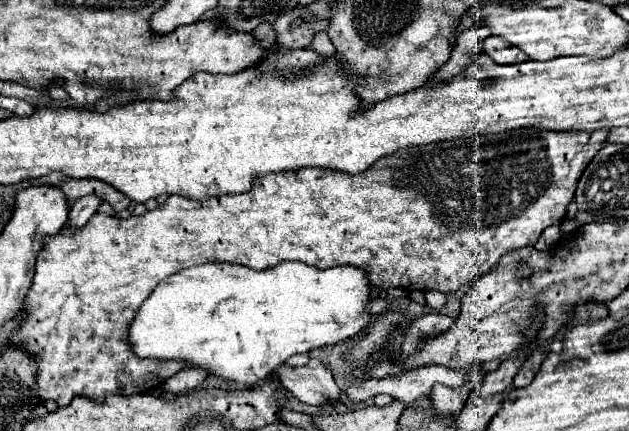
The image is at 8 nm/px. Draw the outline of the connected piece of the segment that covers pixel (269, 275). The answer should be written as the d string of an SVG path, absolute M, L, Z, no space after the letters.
M284 261L272 269L256 271L234 263L204 263L174 273L156 285L128 327L128 343L138 357L182 361L228 383L252 387L272 377L296 353L356 337L368 323L368 299L368 277L358 267L316 269L306 263Z

